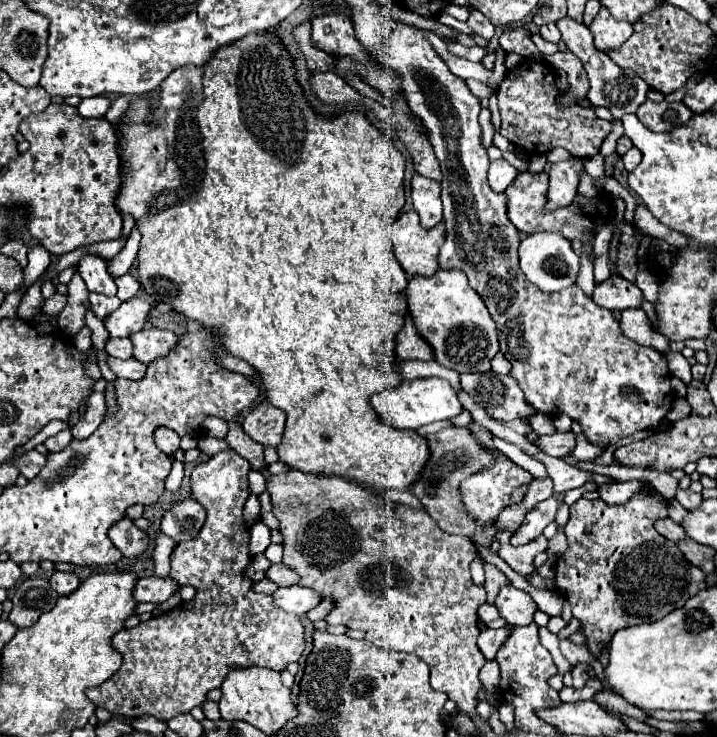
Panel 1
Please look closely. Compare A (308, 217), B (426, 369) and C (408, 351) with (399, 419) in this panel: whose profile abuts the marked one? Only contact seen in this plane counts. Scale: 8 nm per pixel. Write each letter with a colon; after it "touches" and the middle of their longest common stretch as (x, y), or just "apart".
A: touches (380, 417)
B: touches (434, 376)
C: apart

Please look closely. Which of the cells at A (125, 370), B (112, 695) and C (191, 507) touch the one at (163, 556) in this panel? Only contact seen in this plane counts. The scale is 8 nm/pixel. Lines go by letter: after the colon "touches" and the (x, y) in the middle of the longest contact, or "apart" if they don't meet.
A: apart
B: touches (170, 560)
C: touches (168, 536)

